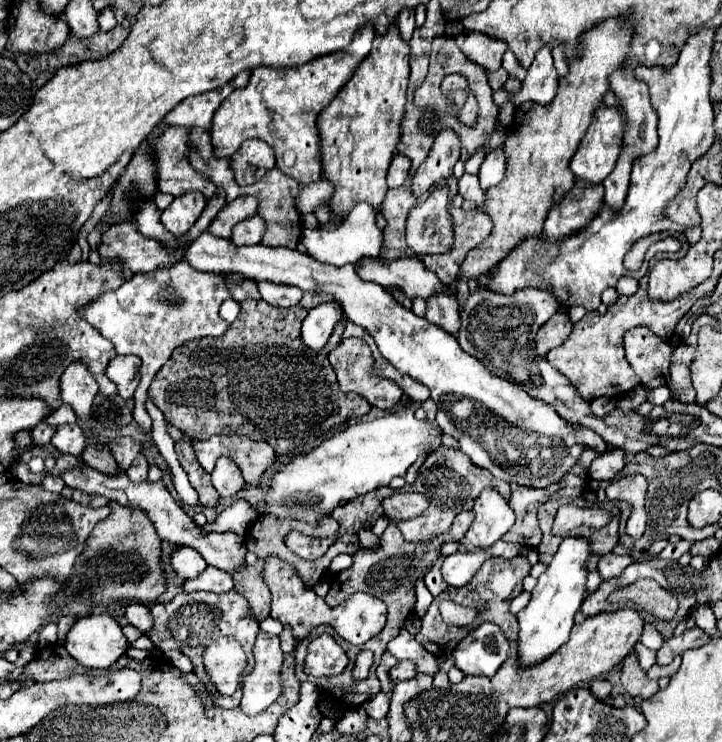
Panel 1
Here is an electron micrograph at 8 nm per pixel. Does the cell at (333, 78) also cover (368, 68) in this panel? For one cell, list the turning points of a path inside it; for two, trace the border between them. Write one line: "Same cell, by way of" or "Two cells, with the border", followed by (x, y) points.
Two cells, with the border (322, 157), (321, 138), (317, 125), (318, 114), (336, 97), (340, 88), (350, 80), (358, 64), (370, 53), (376, 36)

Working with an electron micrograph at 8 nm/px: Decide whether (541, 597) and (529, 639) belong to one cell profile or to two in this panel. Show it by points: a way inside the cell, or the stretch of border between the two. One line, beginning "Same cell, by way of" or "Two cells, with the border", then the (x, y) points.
Same cell, by way of (540, 637)

